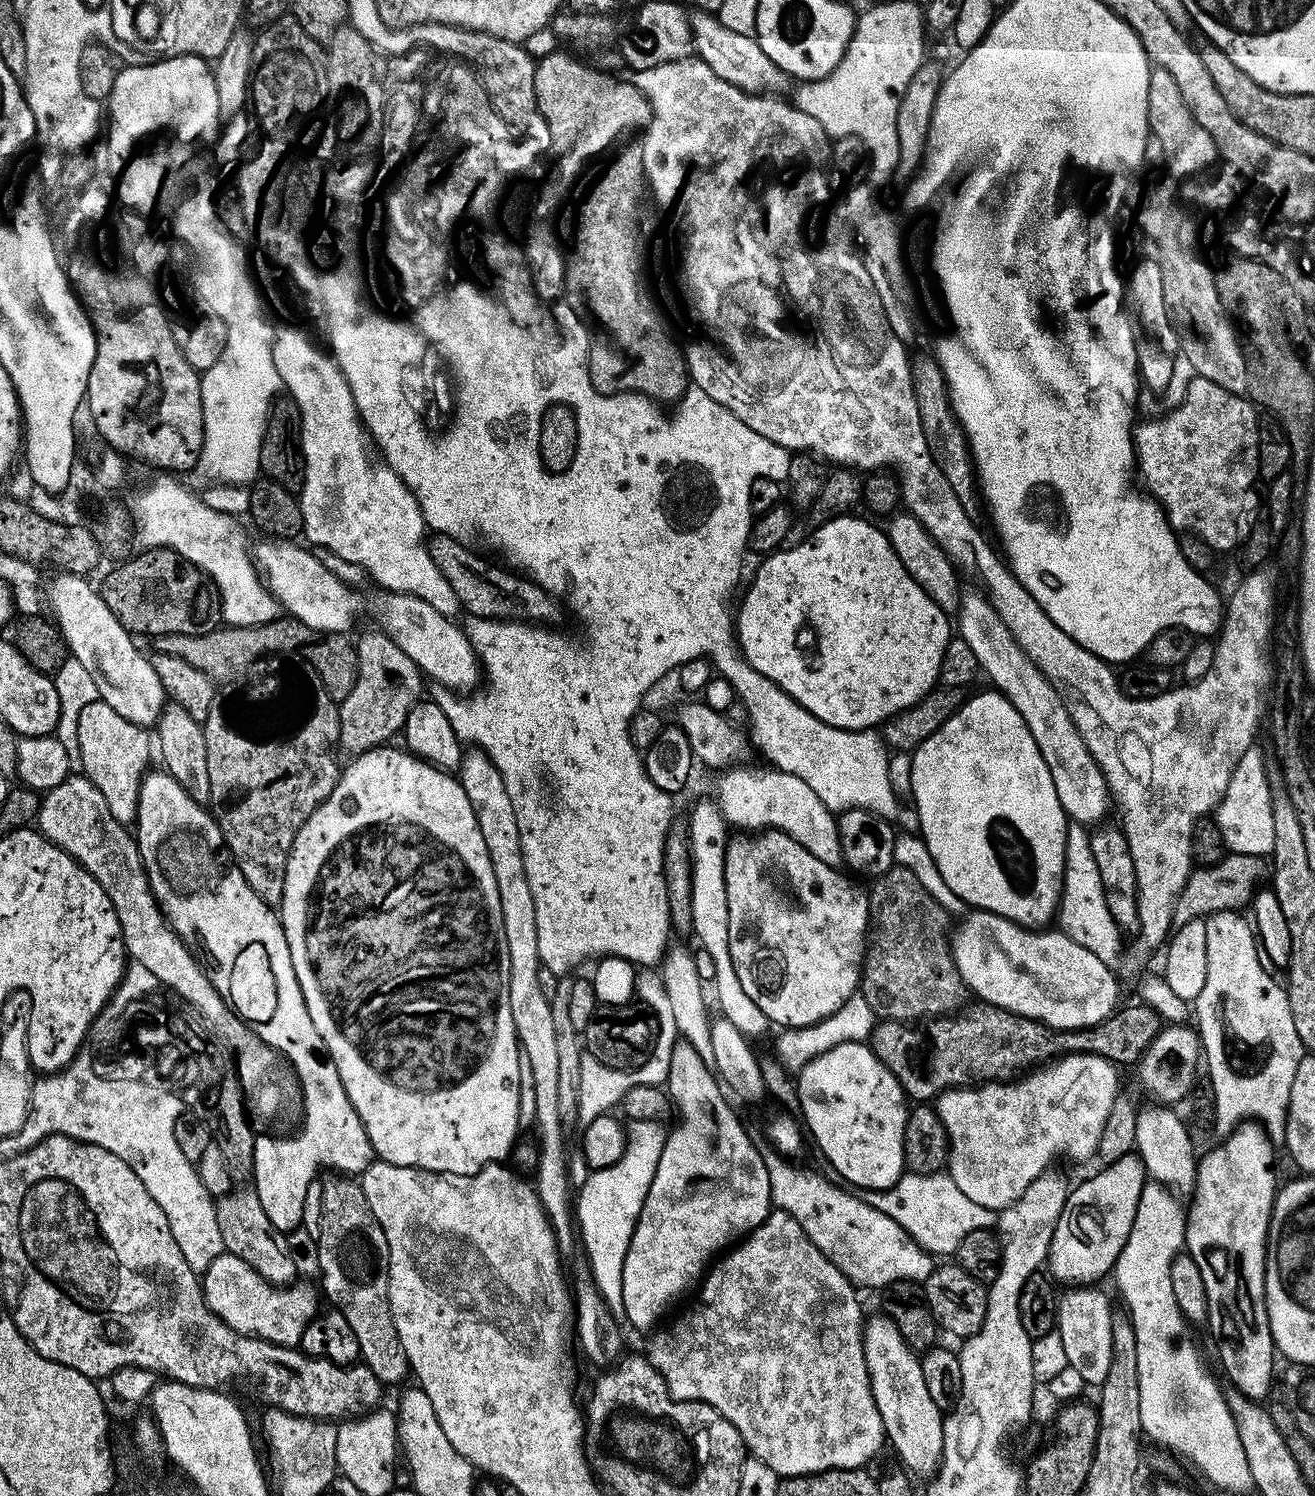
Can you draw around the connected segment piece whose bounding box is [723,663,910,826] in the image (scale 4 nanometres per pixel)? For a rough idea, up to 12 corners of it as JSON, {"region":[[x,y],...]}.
{"region":[[745,663],[723,676],[751,743],[839,814],[893,826],[889,749],[810,714]]}

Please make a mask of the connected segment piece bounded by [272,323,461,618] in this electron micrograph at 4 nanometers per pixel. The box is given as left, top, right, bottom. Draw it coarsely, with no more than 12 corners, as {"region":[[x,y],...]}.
{"region":[[275,325],[303,539],[455,617],[414,494],[335,359]]}

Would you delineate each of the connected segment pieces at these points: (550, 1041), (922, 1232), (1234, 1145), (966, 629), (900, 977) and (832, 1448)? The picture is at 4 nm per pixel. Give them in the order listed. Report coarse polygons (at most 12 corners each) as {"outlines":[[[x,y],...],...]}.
{"outlines":[[[483,750],[458,779],[490,854],[510,954],[511,1031],[530,1058],[534,1187],[561,1253],[574,1188],[558,1114],[552,1002],[518,819]],[[905,1171],[862,1197],[936,1258],[993,1209],[970,1202],[951,1176]],[[1240,1124],[1198,1160],[1184,1248],[1228,1382],[1264,1402],[1274,1147]],[[987,596],[955,631],[1022,714],[1069,821],[1099,825],[1108,783],[1062,698]],[[871,881],[858,989],[873,1017],[959,1013],[970,989],[937,897]],[[786,1212],[647,1337],[781,1478],[885,1447],[858,1292]]]}

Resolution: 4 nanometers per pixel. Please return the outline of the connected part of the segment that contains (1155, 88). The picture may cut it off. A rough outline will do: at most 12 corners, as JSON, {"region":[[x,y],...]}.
{"region":[[1153,67],[1148,127],[1173,177],[1213,167],[1198,126],[1174,78]]}

